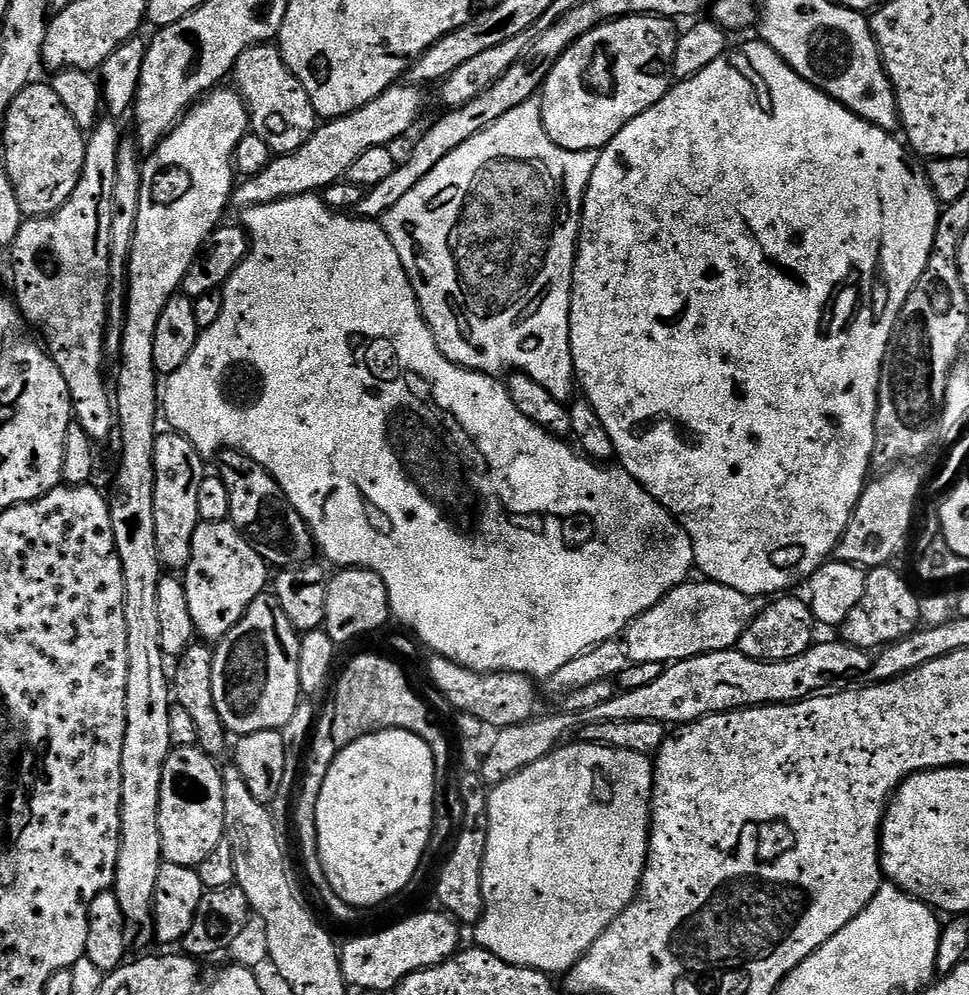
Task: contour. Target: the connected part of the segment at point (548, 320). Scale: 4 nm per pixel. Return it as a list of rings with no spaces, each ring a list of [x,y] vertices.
[[[533,98],[533,99],[531,99],[531,100],[527,100],[527,101],[526,101],[526,102],[522,102],[522,106],[514,106],[514,110],[510,110],[510,114],[502,114],[502,118],[498,118],[498,122],[494,122],[494,123],[493,123],[493,124],[492,124],[492,125],[491,125],[491,126],[490,126],[490,127],[489,127],[489,128],[487,128],[487,129],[486,129],[486,130],[482,130],[482,131],[481,131],[481,132],[479,132],[479,133],[478,133],[478,134],[474,134],[474,138],[470,138],[470,139],[469,139],[469,140],[467,140],[467,141],[466,141],[466,142],[462,142],[462,146],[458,146],[458,150],[450,150],[450,154],[446,154],[446,158],[442,158],[442,162],[438,162],[438,166],[434,166],[434,170],[430,170],[430,174],[426,174],[426,178],[422,178],[422,182],[418,182],[418,186],[414,186],[414,190],[410,190],[410,194],[402,194],[402,198],[401,198],[401,199],[400,199],[400,200],[399,200],[399,201],[398,201],[398,202],[397,202],[397,204],[395,204],[395,206],[390,206],[390,210],[389,210],[389,211],[388,211],[388,212],[387,212],[387,214],[386,214],[386,215],[384,215],[384,216],[383,216],[383,217],[382,217],[382,223],[383,223],[383,226],[384,226],[384,233],[386,233],[386,234],[387,234],[387,236],[388,236],[388,237],[389,237],[389,238],[390,238],[390,242],[391,242],[391,243],[392,243],[392,245],[393,245],[393,246],[394,246],[394,250],[398,250],[398,258],[402,258],[402,266],[403,266],[403,267],[404,267],[404,269],[405,269],[405,270],[406,270],[406,274],[407,274],[407,275],[408,275],[408,281],[409,281],[409,282],[410,282],[410,283],[412,283],[412,289],[413,289],[413,290],[414,290],[414,294],[415,294],[415,295],[416,295],[416,301],[417,301],[417,302],[418,302],[418,306],[419,306],[419,307],[420,307],[420,309],[421,309],[421,310],[422,310],[422,314],[423,314],[423,315],[424,315],[424,321],[426,321],[426,322],[427,322],[427,324],[428,324],[428,325],[429,325],[429,326],[430,326],[430,330],[431,330],[431,331],[432,331],[432,333],[433,333],[433,334],[434,334],[434,342],[435,342],[435,343],[436,343],[436,345],[437,345],[437,346],[438,346],[438,350],[442,350],[442,354],[443,354],[443,355],[444,355],[444,357],[446,357],[446,359],[448,359],[448,360],[449,360],[449,361],[450,361],[450,362],[454,362],[454,363],[455,363],[455,364],[457,364],[457,365],[458,365],[458,366],[462,366],[462,367],[463,367],[463,368],[469,368],[469,370],[471,370],[471,372],[484,372],[484,373],[486,373],[486,374],[487,374],[487,376],[495,376],[495,377],[499,377],[499,376],[500,376],[500,375],[501,375],[501,373],[500,373],[500,372],[504,372],[504,373],[503,373],[503,374],[508,374],[508,373],[511,373],[511,372],[512,372],[512,371],[513,371],[513,370],[515,370],[515,371],[516,371],[516,372],[524,372],[524,373],[525,373],[525,374],[527,374],[527,376],[529,376],[529,377],[530,377],[530,378],[534,378],[534,382],[538,382],[538,386],[546,386],[546,390],[550,390],[550,394],[554,394],[554,398],[558,398],[558,399],[559,399],[559,400],[562,400],[562,401],[565,401],[565,402],[568,402],[568,401],[571,401],[571,400],[572,400],[572,399],[573,399],[573,396],[574,396],[574,393],[572,393],[572,384],[573,384],[573,388],[574,388],[574,381],[575,381],[575,380],[576,380],[576,371],[575,371],[575,370],[574,370],[574,366],[573,366],[573,365],[572,365],[572,351],[571,351],[571,350],[570,350],[570,302],[571,302],[571,301],[572,301],[572,275],[573,275],[573,274],[574,274],[574,266],[575,266],[575,265],[576,265],[576,245],[577,245],[577,244],[579,244],[579,243],[580,243],[580,213],[581,213],[581,212],[583,212],[583,210],[584,210],[584,195],[585,195],[585,194],[586,194],[586,190],[587,190],[587,189],[588,189],[588,183],[589,183],[589,182],[590,182],[590,178],[591,178],[591,177],[592,177],[592,175],[593,175],[593,174],[594,174],[594,166],[595,166],[595,165],[596,165],[596,157],[597,157],[597,153],[596,153],[596,152],[571,152],[571,151],[570,151],[570,150],[566,150],[566,149],[565,149],[565,148],[563,148],[563,147],[562,147],[562,146],[558,146],[558,145],[557,145],[557,144],[555,144],[555,143],[554,143],[554,142],[553,142],[553,140],[552,140],[552,139],[551,139],[551,138],[550,138],[550,134],[546,134],[546,130],[545,130],[545,129],[544,129],[544,123],[543,123],[543,122],[542,122],[542,110],[541,110],[541,109],[540,109],[540,101],[539,101],[539,99],[536,99],[536,98]]]

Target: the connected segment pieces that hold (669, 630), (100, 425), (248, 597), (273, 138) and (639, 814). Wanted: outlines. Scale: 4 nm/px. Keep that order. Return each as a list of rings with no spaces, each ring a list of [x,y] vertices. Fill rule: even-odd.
[[[685,582],[670,590],[646,614],[628,623],[628,629],[606,642],[581,651],[568,660],[552,676],[552,688],[567,694],[594,686],[594,682],[619,678],[624,671],[644,663],[662,663],[665,666],[678,660],[694,658],[711,652],[727,652],[740,643],[742,634],[758,618],[766,600],[762,596],[742,594],[711,582]]]
[[[104,118],[87,133],[84,145],[84,169],[74,194],[51,216],[25,219],[18,230],[18,238],[10,246],[12,280],[16,283],[14,303],[20,309],[21,317],[29,325],[37,324],[40,327],[49,358],[54,362],[54,366],[58,366],[58,370],[62,370],[62,378],[66,378],[66,390],[70,390],[75,423],[80,424],[93,442],[108,440],[111,436],[113,439],[118,428],[110,380],[109,377],[108,380],[104,377],[104,356],[106,357],[104,337],[109,325],[110,218],[114,202],[118,146],[122,139],[122,133],[116,129],[116,124],[115,119]]]
[[[228,520],[222,522],[201,522],[199,526],[194,530],[194,542],[192,543],[192,553],[190,554],[190,562],[187,568],[183,569],[182,579],[184,582],[184,589],[186,590],[186,602],[190,602],[190,618],[194,622],[196,627],[196,636],[204,642],[219,642],[223,636],[230,634],[230,630],[234,630],[234,626],[240,621],[246,614],[246,610],[250,606],[250,602],[254,602],[254,598],[265,595],[267,586],[270,584],[270,576],[268,580],[268,572],[270,573],[270,566],[263,558],[256,553],[254,546],[240,533],[239,530],[231,524]]]
[[[266,43],[248,48],[238,58],[234,80],[235,76],[235,87],[248,108],[251,131],[262,138],[266,146],[270,146],[272,153],[285,156],[306,146],[306,142],[316,133],[318,117],[310,102],[310,94],[306,94],[302,82],[298,82],[290,66],[286,66],[279,47]]]
[[[568,742],[563,746],[551,752],[546,758],[542,758],[538,762],[534,762],[534,766],[530,766],[526,770],[522,770],[518,774],[509,776],[507,780],[503,780],[501,784],[495,785],[488,794],[488,837],[486,838],[486,854],[484,855],[484,865],[482,866],[482,898],[484,899],[484,915],[480,917],[479,924],[475,925],[476,932],[475,943],[479,947],[486,949],[490,954],[494,954],[498,958],[502,958],[502,962],[513,964],[519,968],[533,968],[539,972],[547,972],[549,974],[567,974],[568,971],[581,960],[590,950],[590,946],[594,946],[597,938],[605,932],[614,922],[614,918],[618,918],[630,906],[630,902],[640,890],[640,879],[644,873],[644,867],[648,861],[648,833],[652,827],[652,770],[653,761],[647,756],[636,756],[632,752],[626,750],[614,750],[607,748],[601,744],[590,744],[587,742],[579,742],[580,744],[572,744],[576,742]]]

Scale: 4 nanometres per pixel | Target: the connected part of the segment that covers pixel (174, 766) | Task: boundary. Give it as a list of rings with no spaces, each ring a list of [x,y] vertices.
[[[173,747],[162,770],[162,794],[158,810],[158,830],[162,834],[162,854],[169,864],[199,869],[210,850],[225,839],[224,787],[222,772],[213,757],[199,747]]]

